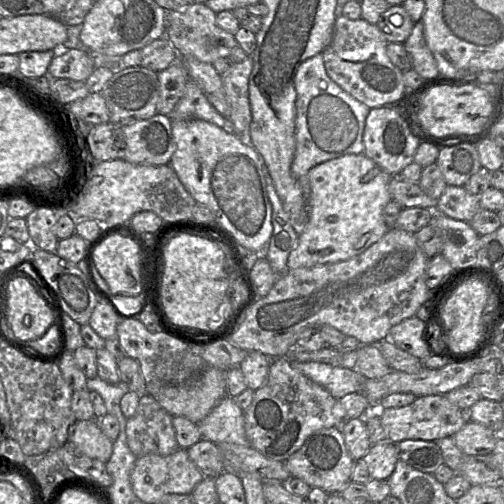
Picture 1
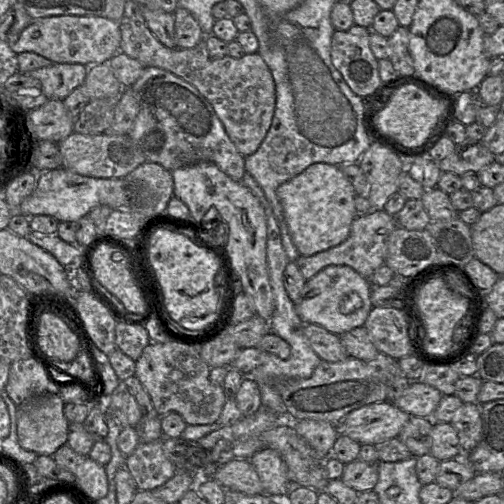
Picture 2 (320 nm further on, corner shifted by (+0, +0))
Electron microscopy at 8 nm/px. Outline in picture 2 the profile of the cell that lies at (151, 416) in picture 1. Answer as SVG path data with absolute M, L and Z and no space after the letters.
M163 439L149 443L139 443L136 449L126 456L125 467L132 475L138 490L152 491L176 474L176 467L163 451Z

